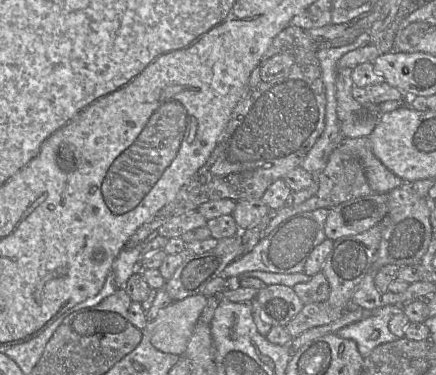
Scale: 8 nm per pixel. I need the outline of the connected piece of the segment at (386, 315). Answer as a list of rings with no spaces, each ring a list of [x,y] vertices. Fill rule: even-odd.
[[[387,305],[376,310],[373,316],[348,325],[336,334],[341,338],[355,341],[363,358],[368,357],[379,344],[392,342],[398,338],[389,330],[389,320],[394,313],[402,309]]]

